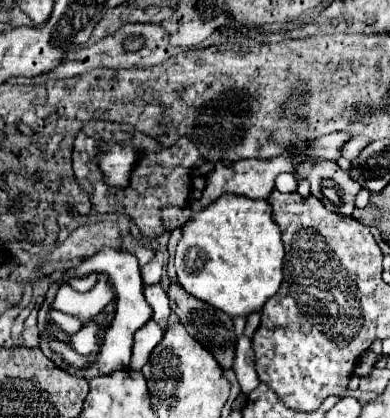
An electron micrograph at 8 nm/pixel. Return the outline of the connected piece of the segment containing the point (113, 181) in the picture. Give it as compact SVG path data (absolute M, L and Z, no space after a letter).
M116 145L110 153L100 155L98 163L110 185L124 187L124 185L128 185L132 165L136 163L136 151L132 147Z

